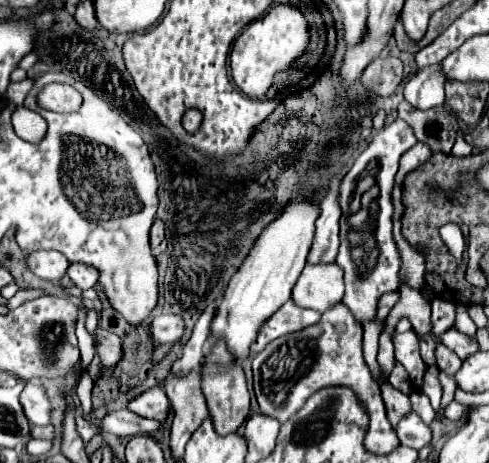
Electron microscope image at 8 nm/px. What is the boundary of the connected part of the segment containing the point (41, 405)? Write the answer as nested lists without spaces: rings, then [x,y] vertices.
[[[26,382],[22,394],[20,394],[20,404],[24,408],[24,414],[30,424],[48,424],[50,422],[50,402],[44,394],[44,388],[38,382]]]

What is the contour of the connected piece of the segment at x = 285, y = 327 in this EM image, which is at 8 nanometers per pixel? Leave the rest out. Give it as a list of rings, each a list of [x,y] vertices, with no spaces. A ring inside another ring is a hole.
[[[288,300],[282,310],[278,310],[264,326],[262,332],[258,334],[258,340],[252,344],[252,354],[258,354],[260,350],[266,348],[266,344],[270,344],[272,340],[292,334],[292,332],[300,332],[306,326],[318,324],[320,316],[318,312],[310,312],[304,308],[298,308],[292,300]]]

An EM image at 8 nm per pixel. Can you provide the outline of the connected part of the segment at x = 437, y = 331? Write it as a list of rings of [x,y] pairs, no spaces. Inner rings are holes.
[[[434,298],[432,300],[432,334],[442,336],[444,332],[448,332],[454,326],[454,320],[456,320],[454,302]]]

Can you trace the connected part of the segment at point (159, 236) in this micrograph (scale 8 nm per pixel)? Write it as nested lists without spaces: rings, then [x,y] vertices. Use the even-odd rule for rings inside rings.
[[[154,220],[152,230],[150,230],[150,246],[158,248],[158,244],[164,240],[164,224],[162,220]]]

